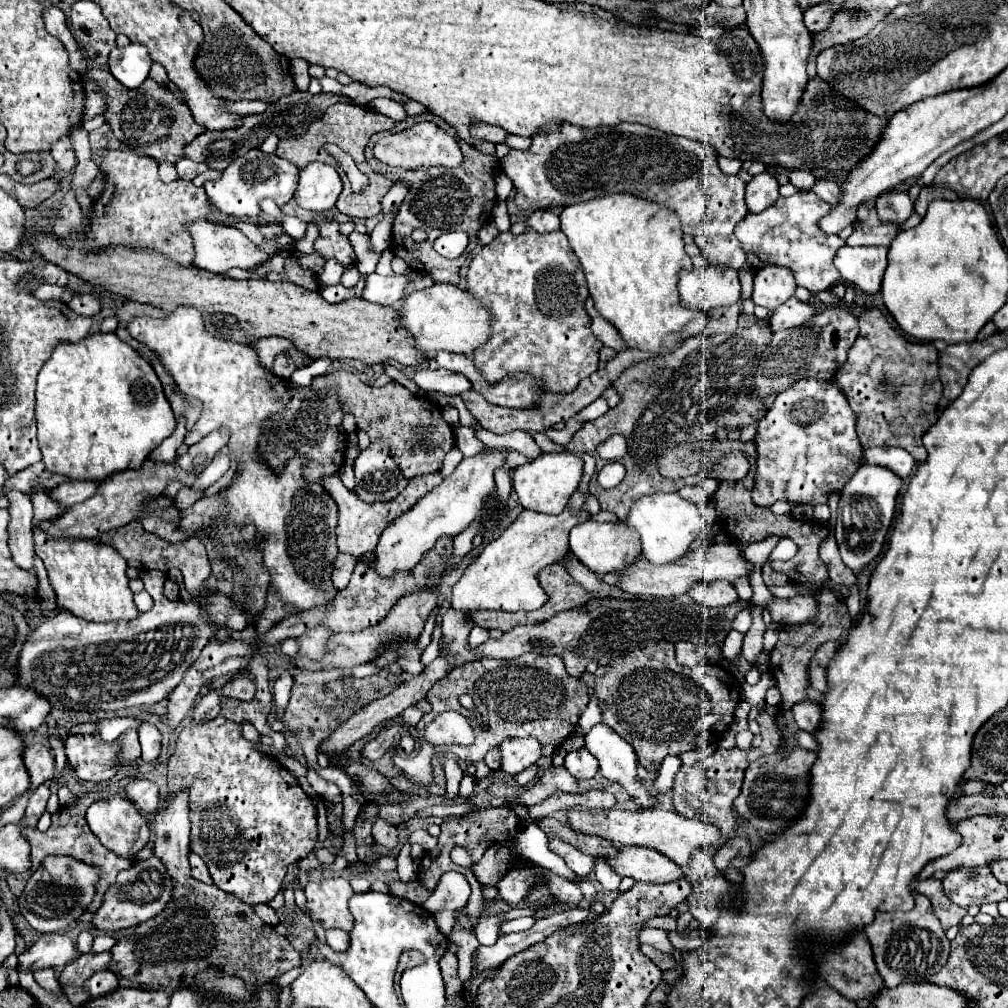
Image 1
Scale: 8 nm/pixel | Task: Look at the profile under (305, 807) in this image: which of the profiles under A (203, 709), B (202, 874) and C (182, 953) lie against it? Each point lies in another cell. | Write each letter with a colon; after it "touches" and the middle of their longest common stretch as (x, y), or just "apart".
A: touches (205, 720)
B: touches (206, 865)
C: touches (189, 813)

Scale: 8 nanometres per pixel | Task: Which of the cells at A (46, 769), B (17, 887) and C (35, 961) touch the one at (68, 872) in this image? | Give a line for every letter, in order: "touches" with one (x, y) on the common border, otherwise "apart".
A: apart
B: touches (24, 888)
C: touches (53, 932)

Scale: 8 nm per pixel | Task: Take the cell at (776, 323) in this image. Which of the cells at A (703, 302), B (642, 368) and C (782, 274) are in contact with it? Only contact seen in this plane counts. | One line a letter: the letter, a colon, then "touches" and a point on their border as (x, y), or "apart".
A: apart
B: touches (769, 326)
C: touches (782, 303)

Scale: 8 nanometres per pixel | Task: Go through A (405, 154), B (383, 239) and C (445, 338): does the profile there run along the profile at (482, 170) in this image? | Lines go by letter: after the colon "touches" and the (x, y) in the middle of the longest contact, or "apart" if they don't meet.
A: touches (438, 165)
B: touches (391, 229)
C: touches (446, 282)

